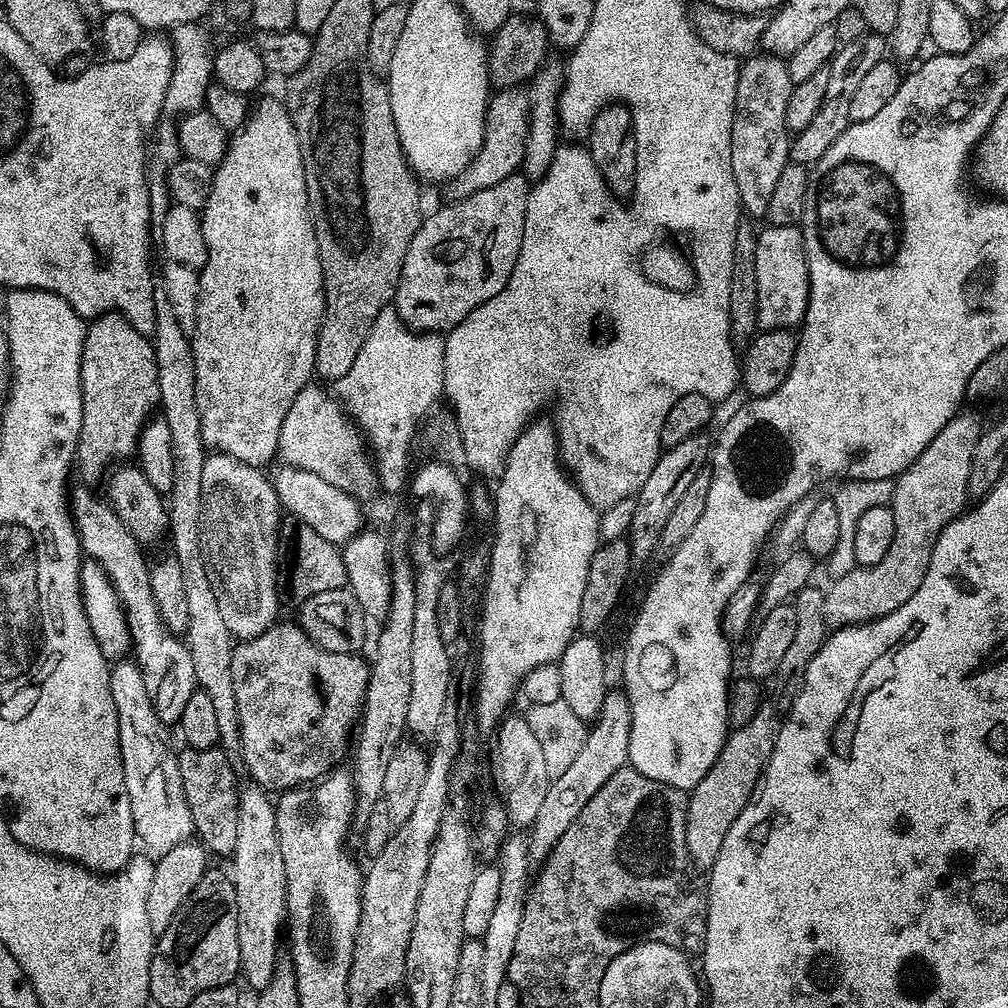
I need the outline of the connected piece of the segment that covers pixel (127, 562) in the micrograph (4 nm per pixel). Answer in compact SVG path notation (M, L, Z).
M88 486L73 487L70 492L70 511L80 539L81 553L89 560L97 560L106 570L108 580L120 599L120 605L128 614L128 629L134 645L134 663L139 666L142 682L146 682L146 694L154 702L154 714L166 726L179 725L182 710L190 694L197 691L194 662L190 658L187 643L177 633L169 630L154 606L154 594L150 590L149 561L144 561L145 549L122 526L122 518L114 514L107 499L95 496Z

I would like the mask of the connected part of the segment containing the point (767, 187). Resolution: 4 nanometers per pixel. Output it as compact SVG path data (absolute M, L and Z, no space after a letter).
M753 54L739 65L738 90L732 119L730 166L738 186L740 207L752 216L767 217L770 197L782 170L790 162L790 133L786 126L786 106L793 82L787 63L779 56Z

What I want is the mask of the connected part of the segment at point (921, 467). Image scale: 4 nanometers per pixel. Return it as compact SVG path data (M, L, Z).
M967 410L961 411L918 454L914 463L895 477L895 488L890 507L894 514L894 542L890 542L890 550L886 550L886 558L874 566L854 567L849 573L837 580L832 580L824 592L825 618L832 626L864 624L867 620L877 620L902 606L902 602L910 602L914 590L922 586L922 578L930 566L930 554L934 554L934 542L938 542L938 534L951 520L965 511L968 500L968 483L970 482L970 458L974 454L976 439L980 437L982 424L979 424Z

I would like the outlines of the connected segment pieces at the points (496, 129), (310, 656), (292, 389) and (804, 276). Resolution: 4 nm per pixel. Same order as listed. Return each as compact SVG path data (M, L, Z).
M523 87L499 89L489 99L488 109L484 115L484 141L474 154L474 158L460 174L447 181L449 197L469 196L478 190L486 190L490 186L502 182L502 178L510 178L521 171L528 137L528 94Z
M277 622L262 634L258 634L252 640L241 640L233 647L230 658L230 678L234 678L234 698L238 702L238 722L240 723L240 746L238 755L244 759L244 764L248 767L251 779L259 784L261 788L272 794L283 794L289 788L299 788L307 786L325 776L341 763L344 755L350 752L350 737L357 727L362 715L364 706L364 695L368 689L368 674L370 664L367 659L363 660L360 654L338 654L337 652L321 652L315 647L312 639L303 632L299 623L283 624Z
M283 99L258 101L249 111L243 126L229 139L226 154L215 165L212 173L212 189L200 212L200 225L202 238L206 238L206 266L198 272L200 293L196 303L196 319L190 328L190 339L194 358L194 398L198 400L204 447L213 453L221 452L230 458L238 458L238 462L263 469L264 464L277 459L278 434L282 434L282 421L286 418L286 410L290 410L290 402L298 398L298 392L313 379L318 330L324 317L324 275L318 254L318 238L312 225L312 209L308 207L304 159L300 139Z
M773 224L756 237L754 274L758 274L758 325L761 329L795 329L804 323L810 294L804 236L794 224Z

